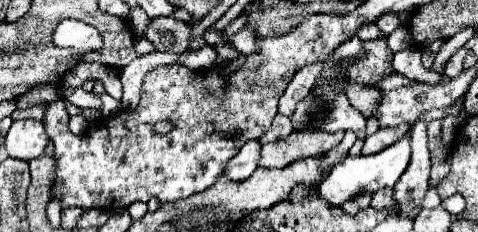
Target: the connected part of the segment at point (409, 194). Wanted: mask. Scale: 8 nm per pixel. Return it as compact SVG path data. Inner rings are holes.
M418 121L412 125L412 159L404 175L394 185L394 199L400 205L400 211L410 215L416 207L422 205L428 191L430 177L430 151L426 137L426 123Z

